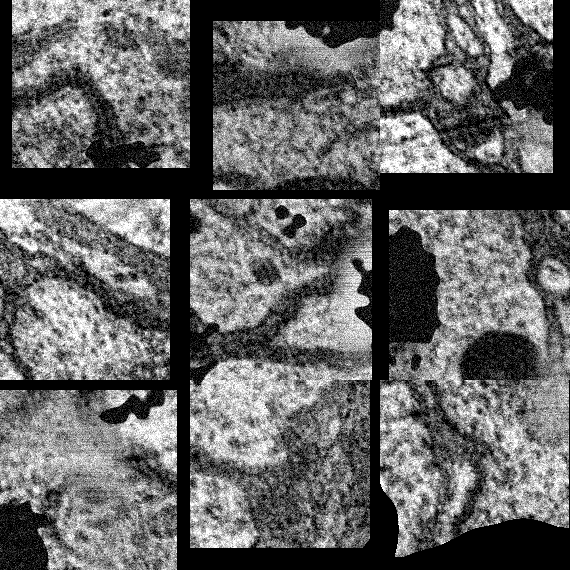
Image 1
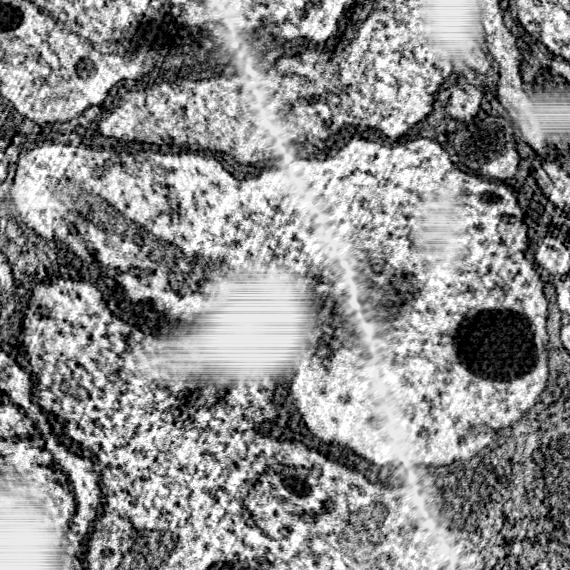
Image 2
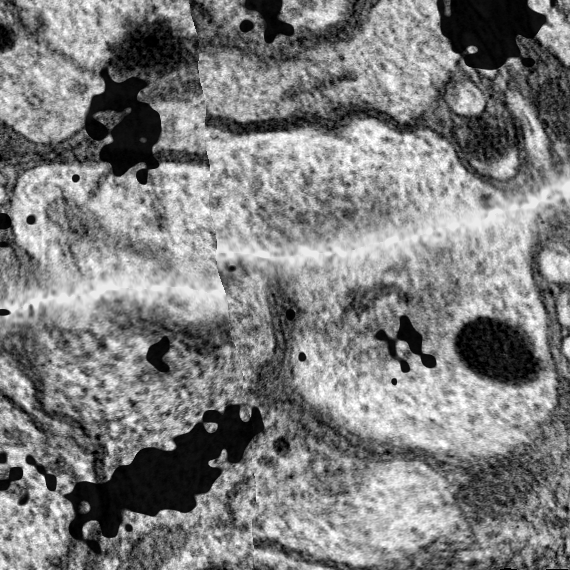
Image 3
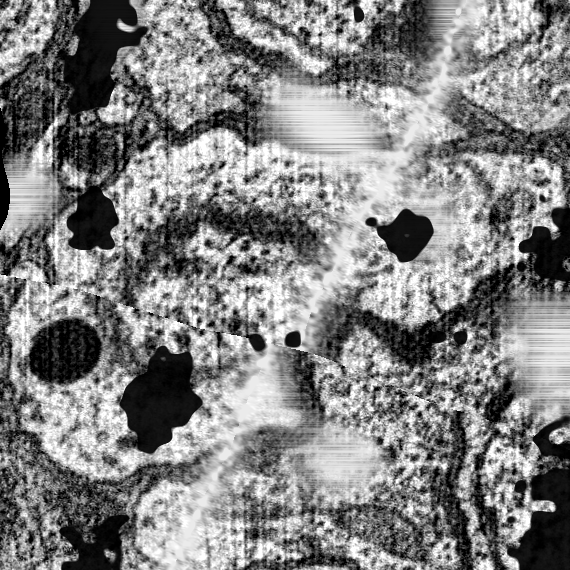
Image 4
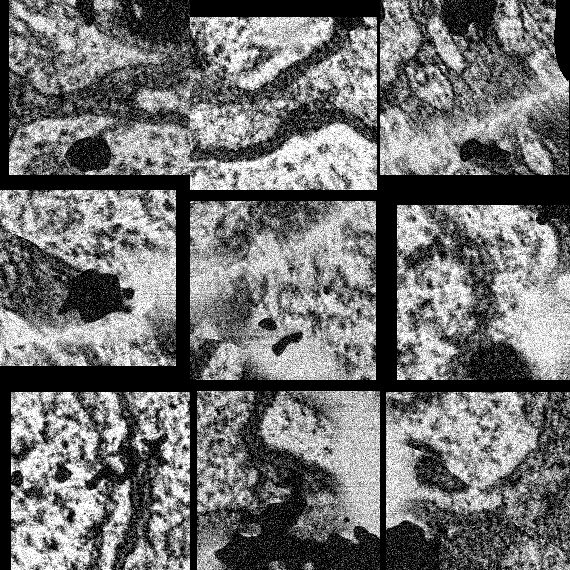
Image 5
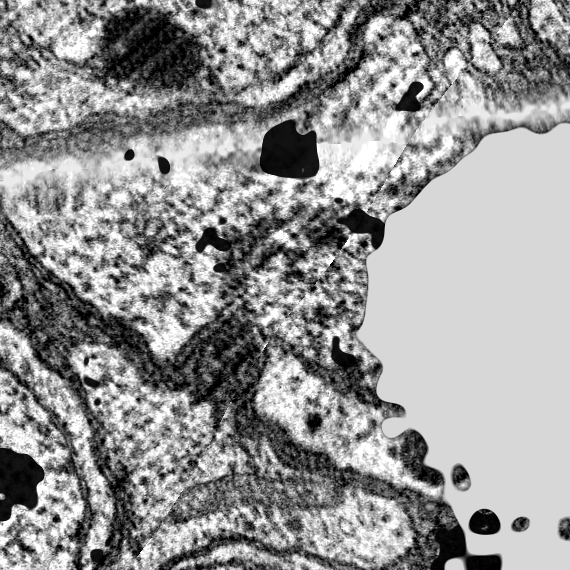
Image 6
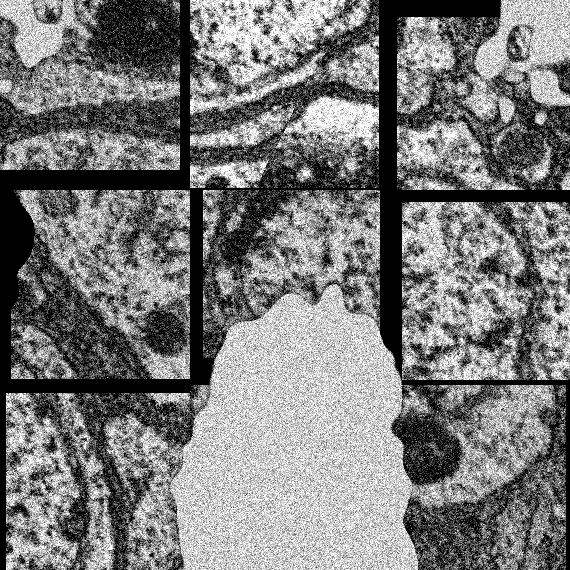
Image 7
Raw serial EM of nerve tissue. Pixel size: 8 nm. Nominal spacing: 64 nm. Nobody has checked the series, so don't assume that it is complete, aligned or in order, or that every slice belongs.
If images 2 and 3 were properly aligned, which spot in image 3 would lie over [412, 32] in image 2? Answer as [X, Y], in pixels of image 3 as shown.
[418, 27]

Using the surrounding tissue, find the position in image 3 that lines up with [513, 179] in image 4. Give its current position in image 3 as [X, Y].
[67, 187]

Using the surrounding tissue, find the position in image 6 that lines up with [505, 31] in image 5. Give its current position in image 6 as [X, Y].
[542, 21]

